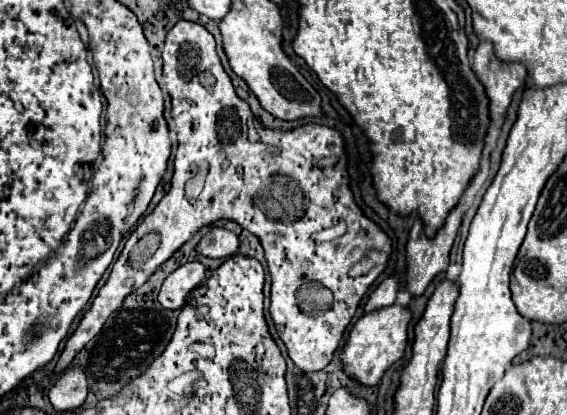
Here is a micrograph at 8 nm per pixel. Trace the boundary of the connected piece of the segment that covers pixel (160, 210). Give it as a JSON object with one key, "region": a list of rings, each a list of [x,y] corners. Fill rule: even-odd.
{"region":[[[177,21],[173,29],[167,33],[165,47],[163,47],[163,75],[165,85],[171,95],[173,103],[173,121],[175,131],[179,139],[177,155],[175,155],[175,173],[171,181],[169,193],[161,199],[161,203],[155,207],[151,215],[147,215],[137,229],[129,235],[119,259],[115,261],[111,275],[107,283],[99,289],[99,295],[93,299],[91,309],[81,319],[75,333],[69,337],[57,365],[55,373],[63,373],[73,357],[101,331],[105,321],[113,311],[121,307],[125,297],[133,291],[137,291],[169,257],[173,257],[175,251],[179,251],[199,229],[213,225],[219,219],[231,219],[237,221],[241,227],[255,233],[265,249],[267,267],[271,273],[271,319],[275,323],[275,329],[281,337],[281,341],[287,347],[287,353],[291,361],[301,371],[321,371],[327,367],[339,349],[343,341],[343,333],[355,315],[361,297],[367,293],[369,285],[383,273],[383,265],[375,265],[369,273],[351,279],[349,269],[365,257],[365,237],[359,235],[359,231],[367,231],[369,247],[375,247],[379,251],[391,253],[391,241],[387,233],[357,207],[353,199],[353,191],[349,187],[349,173],[347,173],[347,151],[345,151],[345,139],[337,129],[323,127],[323,125],[303,125],[287,133],[269,131],[261,125],[255,125],[259,139],[255,143],[249,141],[247,135],[247,123],[253,119],[253,113],[249,105],[237,97],[235,87],[231,83],[231,77],[221,65],[221,59],[215,49],[215,37],[199,23],[193,21]],[[207,163],[207,175],[205,185],[199,197],[189,199],[185,195],[185,183],[193,179],[199,173],[199,167]],[[337,221],[347,223],[347,233],[343,237],[337,237],[333,241],[317,243],[313,239],[315,233],[333,227]]]}

